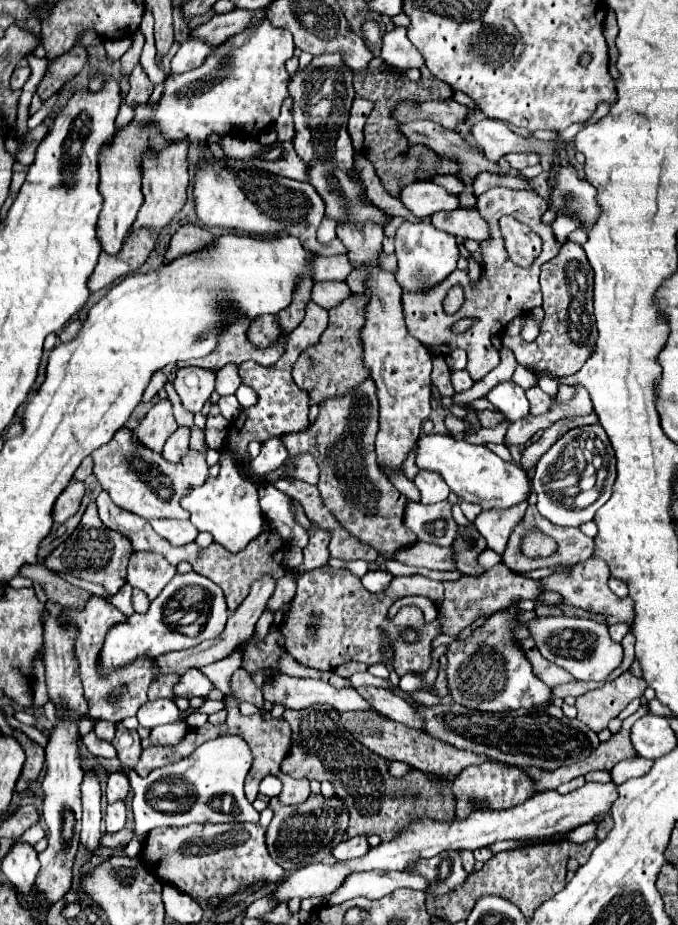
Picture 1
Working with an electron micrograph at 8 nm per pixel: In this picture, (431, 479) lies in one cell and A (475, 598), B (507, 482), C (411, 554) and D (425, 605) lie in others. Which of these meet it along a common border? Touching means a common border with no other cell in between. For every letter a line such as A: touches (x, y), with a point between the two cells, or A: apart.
A: apart
B: touches (440, 476)
C: apart
D: apart

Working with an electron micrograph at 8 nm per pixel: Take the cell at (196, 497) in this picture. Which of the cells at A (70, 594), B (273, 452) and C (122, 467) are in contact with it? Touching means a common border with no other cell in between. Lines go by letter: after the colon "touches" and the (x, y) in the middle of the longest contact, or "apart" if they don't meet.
A: apart
B: touches (252, 481)
C: touches (186, 493)

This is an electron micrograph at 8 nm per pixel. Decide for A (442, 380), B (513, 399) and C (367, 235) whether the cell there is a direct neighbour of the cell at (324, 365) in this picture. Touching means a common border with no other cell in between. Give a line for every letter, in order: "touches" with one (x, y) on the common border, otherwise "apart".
A: apart
B: apart
C: touches (360, 336)

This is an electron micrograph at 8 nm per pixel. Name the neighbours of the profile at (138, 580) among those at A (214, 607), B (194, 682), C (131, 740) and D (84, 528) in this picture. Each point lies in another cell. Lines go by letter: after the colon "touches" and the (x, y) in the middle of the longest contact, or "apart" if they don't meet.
A: touches (164, 587)
B: apart
C: apart
D: touches (127, 566)

